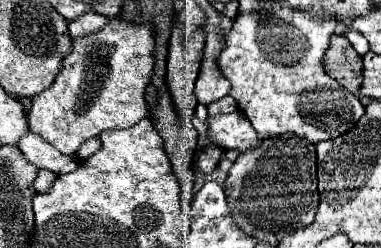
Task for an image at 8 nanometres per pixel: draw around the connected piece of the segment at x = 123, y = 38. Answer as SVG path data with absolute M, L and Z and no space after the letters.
M111 18L101 32L93 36L85 36L85 40L73 40L73 50L65 58L63 68L57 74L53 86L33 98L33 106L29 110L31 132L47 140L61 154L73 156L77 154L77 150L85 140L99 136L103 130L129 128L137 124L141 118L147 116L143 92L149 84L149 76L153 70L153 48L155 48L155 40L149 24L135 26L135 24L127 24L121 18Z

